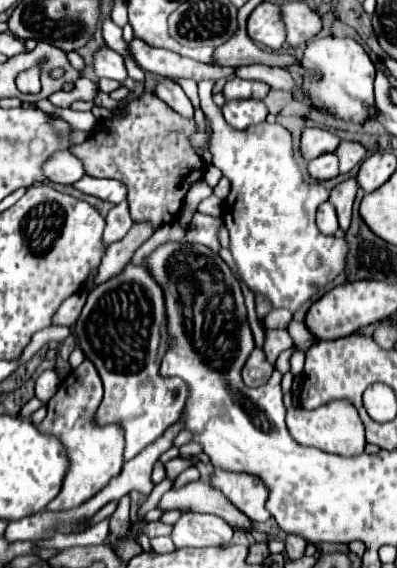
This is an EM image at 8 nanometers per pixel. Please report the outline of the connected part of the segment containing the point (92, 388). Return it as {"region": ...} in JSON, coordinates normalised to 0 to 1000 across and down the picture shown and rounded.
{"region":[[[214,630],[214,637],[199,648],[179,651],[159,665],[149,687],[118,708],[118,732],[98,746],[103,764],[123,764],[144,771],[164,785],[164,799],[174,799],[174,827],[164,835],[164,849],[144,877],[134,877],[128,887],[118,891],[118,898],[174,898],[219,884],[259,856],[270,856],[270,849],[285,838],[305,831],[315,764],[305,764],[305,750],[295,746],[254,750],[239,739],[239,725],[254,711],[254,701],[259,701],[254,665],[234,637]]]}

